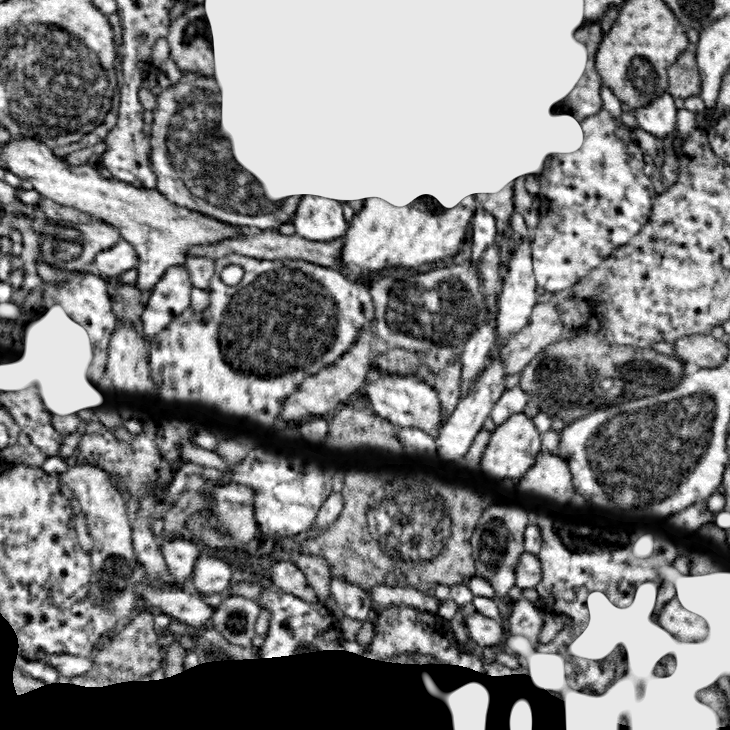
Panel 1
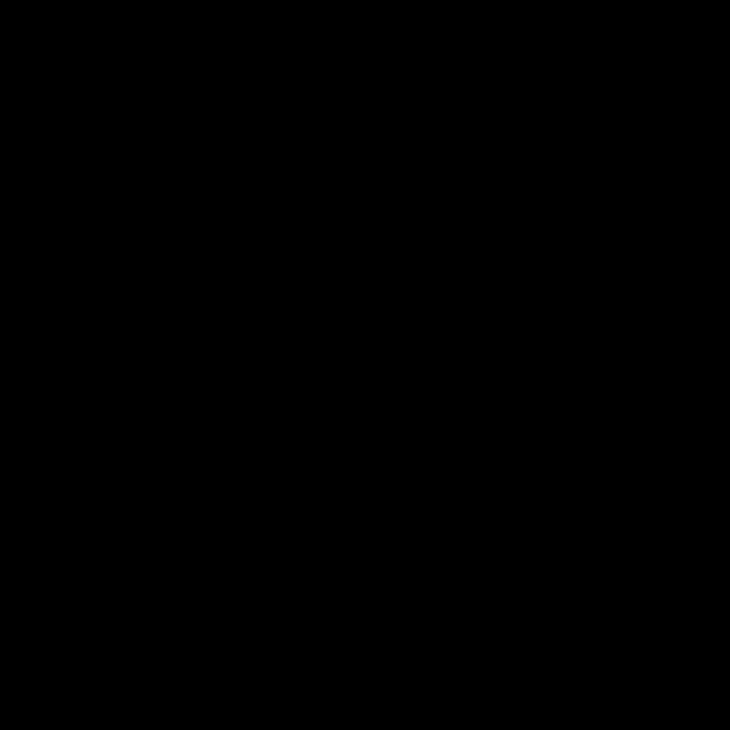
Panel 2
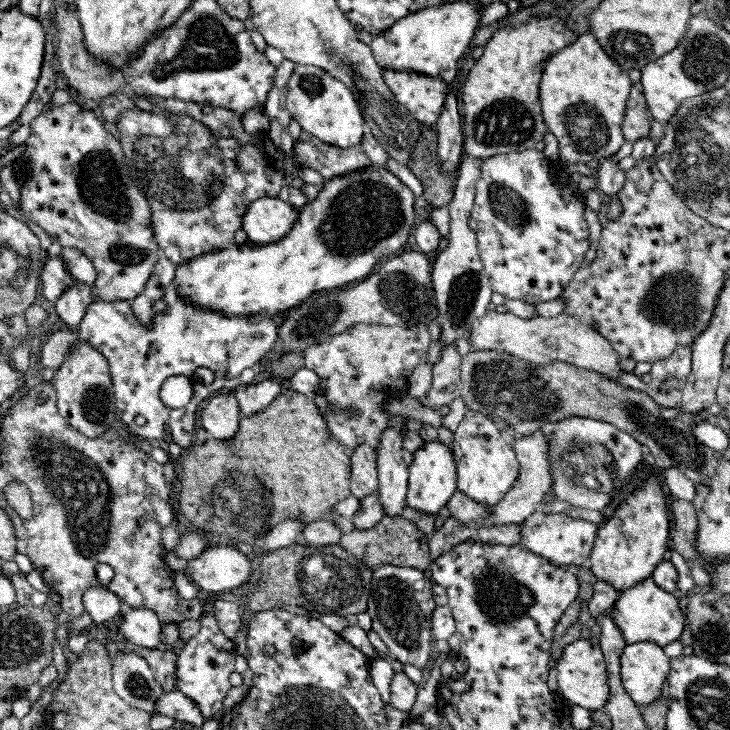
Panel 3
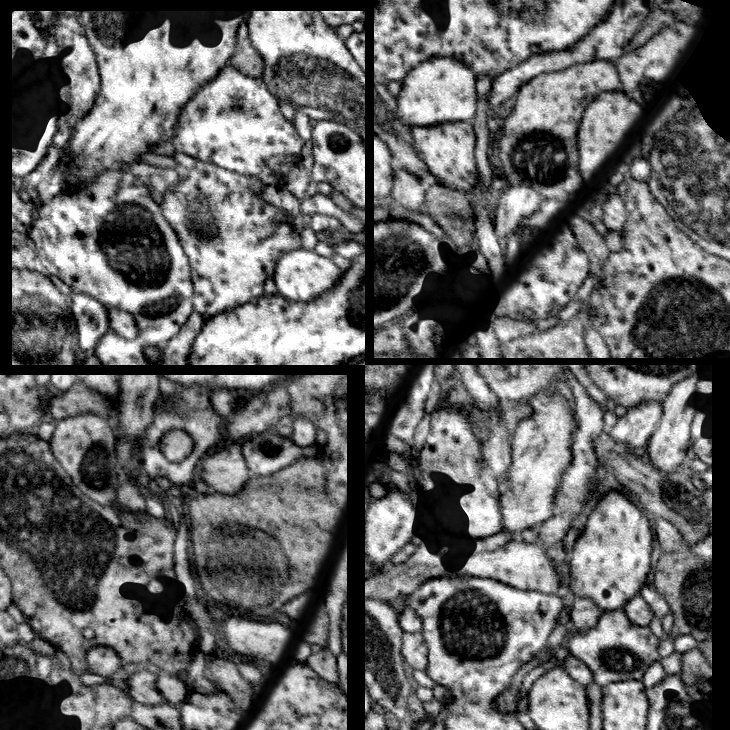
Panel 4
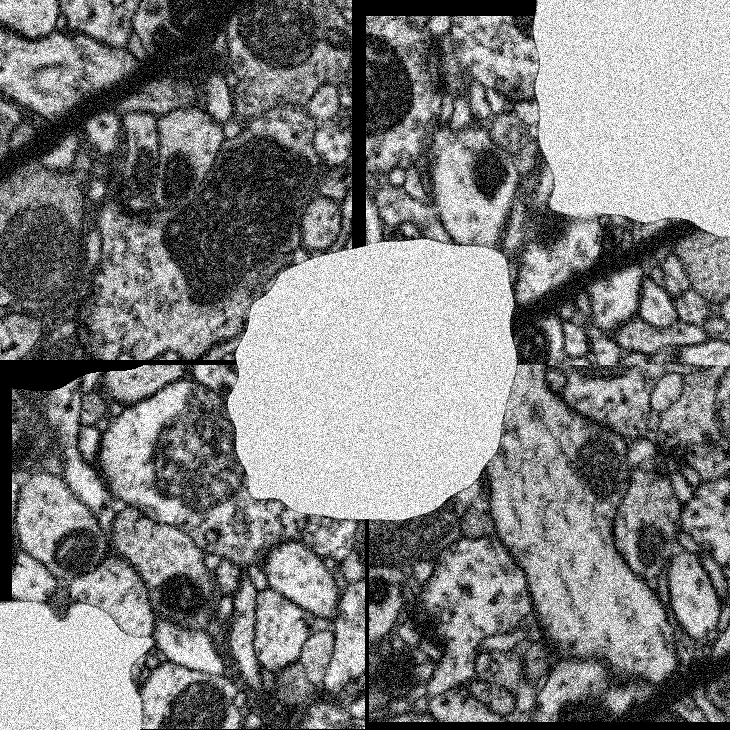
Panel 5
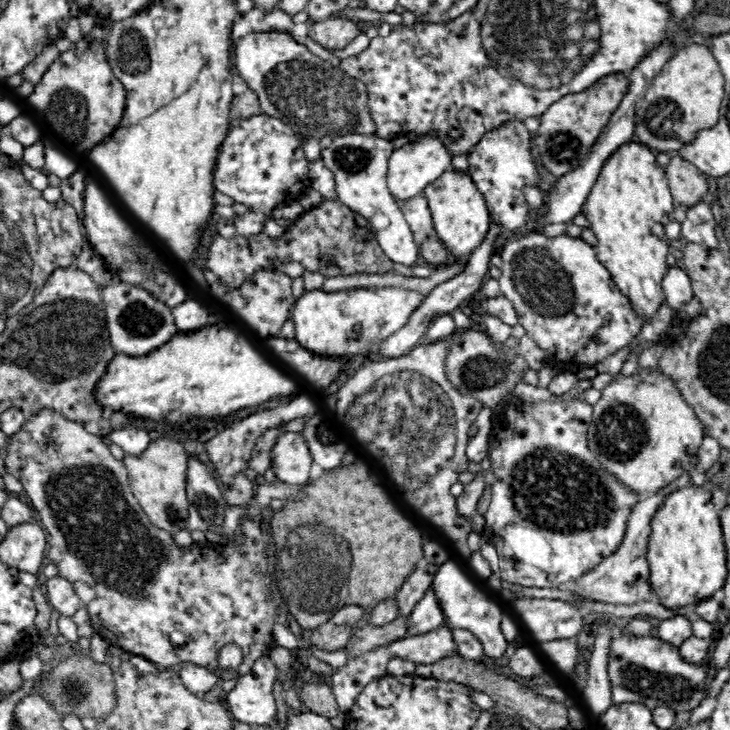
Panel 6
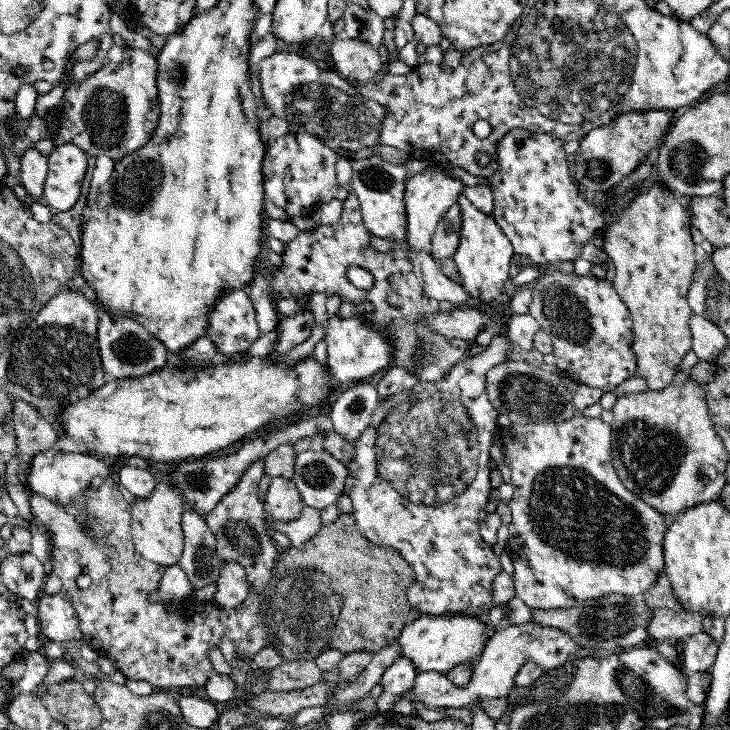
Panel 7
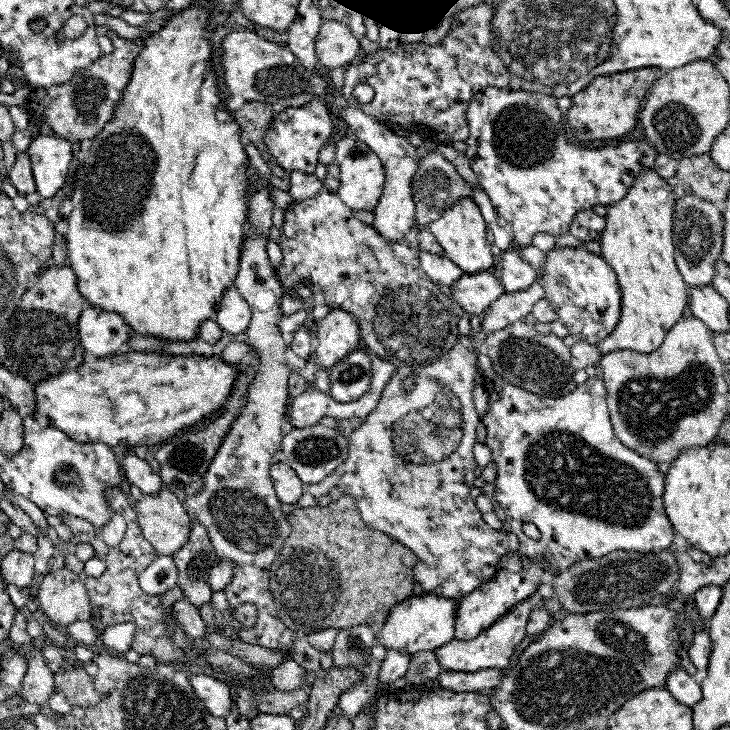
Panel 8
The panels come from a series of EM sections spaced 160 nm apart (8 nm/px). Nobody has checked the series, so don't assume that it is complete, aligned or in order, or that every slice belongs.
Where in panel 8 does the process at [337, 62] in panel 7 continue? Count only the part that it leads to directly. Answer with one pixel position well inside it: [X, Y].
[336, 47]

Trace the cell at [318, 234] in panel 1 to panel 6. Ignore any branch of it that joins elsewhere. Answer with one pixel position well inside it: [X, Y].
[349, 321]

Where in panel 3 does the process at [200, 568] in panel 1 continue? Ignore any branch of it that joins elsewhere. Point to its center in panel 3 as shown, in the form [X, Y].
[140, 627]

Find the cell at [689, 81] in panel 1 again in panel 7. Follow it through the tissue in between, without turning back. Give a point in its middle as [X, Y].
[719, 226]

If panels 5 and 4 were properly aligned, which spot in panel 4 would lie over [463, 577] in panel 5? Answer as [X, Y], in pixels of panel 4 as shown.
[256, 126]

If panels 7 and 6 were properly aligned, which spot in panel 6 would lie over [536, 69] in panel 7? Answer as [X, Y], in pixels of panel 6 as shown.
[508, 39]

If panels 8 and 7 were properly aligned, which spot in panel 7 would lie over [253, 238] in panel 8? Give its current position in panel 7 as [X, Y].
[268, 262]

